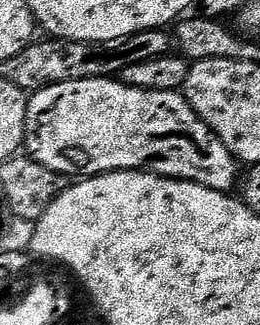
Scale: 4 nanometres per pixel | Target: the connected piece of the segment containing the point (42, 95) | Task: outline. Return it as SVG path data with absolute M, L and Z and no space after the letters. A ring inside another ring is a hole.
M110 78L73 80L34 91L27 99L26 157L80 179L118 170L146 170L224 192L236 189L237 160L193 112L182 93L142 90Z

